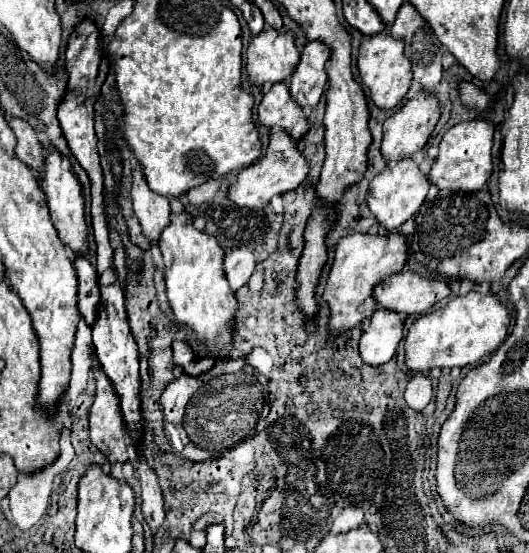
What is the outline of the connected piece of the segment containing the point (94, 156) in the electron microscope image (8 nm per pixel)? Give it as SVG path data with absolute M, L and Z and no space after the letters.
M84 20L76 26L68 40L68 48L64 54L64 68L68 72L68 86L66 86L66 96L58 104L58 120L60 128L64 132L64 138L68 140L68 146L80 166L86 170L90 178L90 192L92 192L92 206L90 206L90 216L92 216L92 230L94 230L94 242L96 242L96 272L102 274L108 268L114 268L114 250L108 240L108 222L106 222L106 208L104 208L104 174L100 166L100 152L98 152L98 136L94 130L96 118L94 118L94 104L100 98L98 90L98 72L100 72L100 42L98 42L98 30L90 20Z

